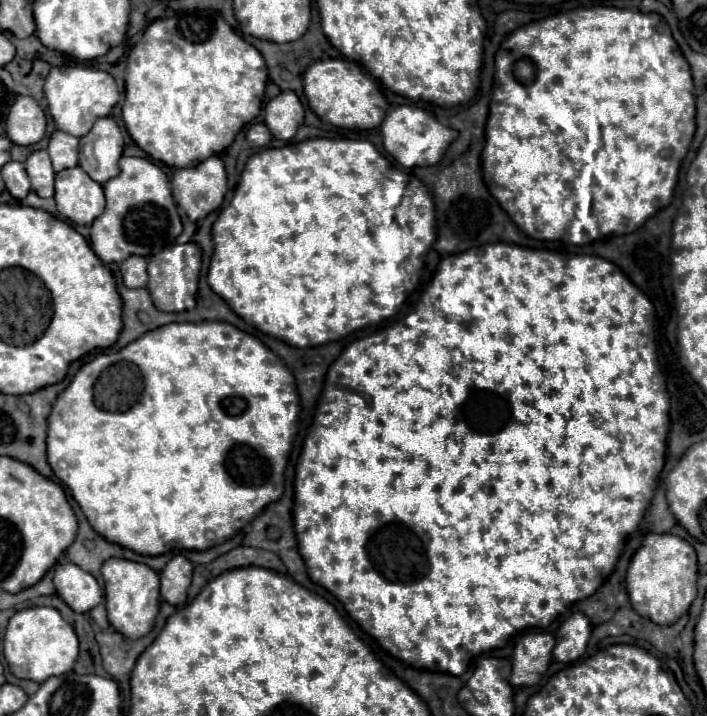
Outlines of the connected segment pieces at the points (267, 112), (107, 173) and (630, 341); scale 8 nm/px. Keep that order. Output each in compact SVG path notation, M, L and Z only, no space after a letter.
M292 90L278 94L264 108L264 122L278 140L292 140L302 120L304 108Z
M98 118L90 130L90 134L86 134L84 138L80 138L80 168L98 184L108 182L110 178L118 176L118 160L122 156L122 132L118 128L118 124L112 118Z
M496 242L496 244L484 244L480 248L470 248L460 254L452 254L443 258L438 266L430 285L423 293L419 303L415 306L410 316L406 316L400 322L390 324L388 328L382 328L376 334L370 334L366 338L360 338L352 342L328 368L324 392L320 396L320 402L316 406L314 422L308 430L308 436L304 440L304 450L300 454L300 460L296 464L296 494L294 494L294 530L300 546L300 554L306 562L306 570L312 582L324 586L330 594L334 594L354 618L360 628L375 639L382 648L386 648L394 658L402 660L410 668L416 670L430 670L430 672L448 672L448 674L463 674L467 667L467 661L472 661L474 656L480 656L488 650L502 648L508 644L508 640L526 630L526 628L546 628L550 626L560 614L568 610L570 604L584 600L592 596L600 584L612 574L618 556L622 552L625 540L638 528L640 520L644 518L644 512L652 500L654 486L658 474L664 466L664 454L666 454L666 436L668 436L668 410L670 410L670 398L666 390L666 378L660 366L658 346L660 340L654 340L654 320L652 316L654 306L642 294L610 260L604 260L600 256L572 256L564 258L562 254L552 254L548 250L524 250L520 246Z

